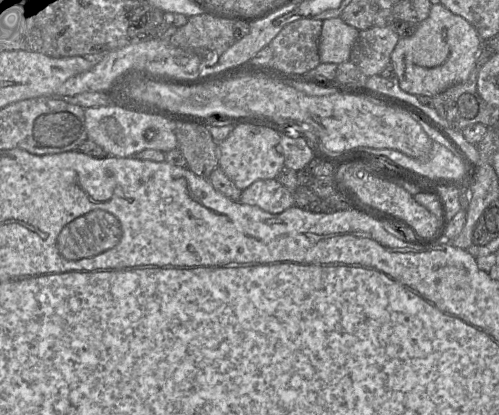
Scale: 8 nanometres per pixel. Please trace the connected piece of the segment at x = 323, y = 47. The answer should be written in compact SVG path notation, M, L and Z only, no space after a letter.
M340 17L323 20L319 38L320 62L341 64L349 61L359 32Z

